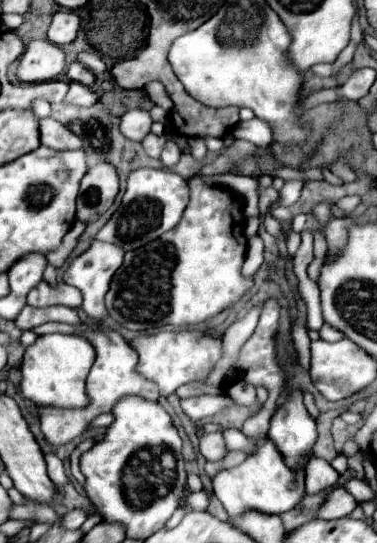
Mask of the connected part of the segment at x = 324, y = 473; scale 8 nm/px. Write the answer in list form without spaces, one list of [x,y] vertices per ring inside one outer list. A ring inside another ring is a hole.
[[[314,457],[306,467],[306,495],[316,495],[322,489],[334,487],[338,481],[338,473],[324,459]]]

